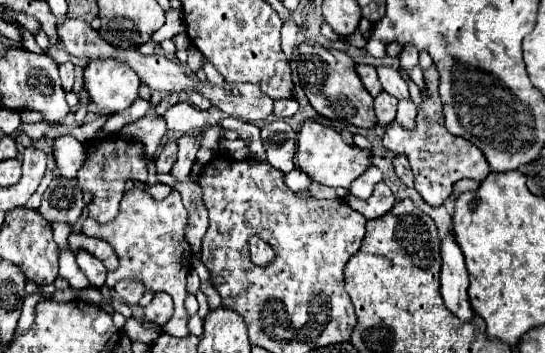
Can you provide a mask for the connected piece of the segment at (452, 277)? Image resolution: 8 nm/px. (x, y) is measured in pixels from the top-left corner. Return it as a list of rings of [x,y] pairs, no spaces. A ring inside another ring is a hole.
[[[452,233],[442,239],[440,255],[442,255],[442,271],[440,271],[442,299],[456,317],[468,321],[474,313],[468,299],[468,269],[464,265],[464,253],[454,241]]]

